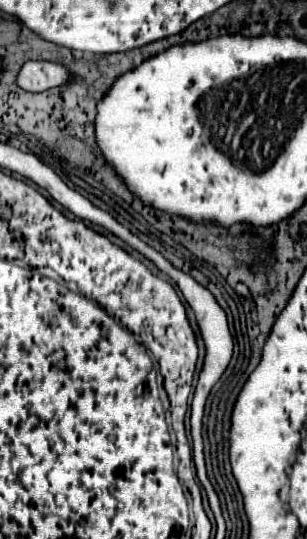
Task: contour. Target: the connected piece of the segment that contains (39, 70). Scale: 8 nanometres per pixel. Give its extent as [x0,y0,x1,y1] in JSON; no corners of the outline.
[16,62,68,92]

